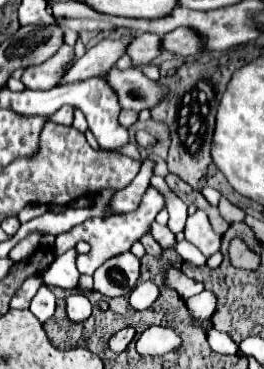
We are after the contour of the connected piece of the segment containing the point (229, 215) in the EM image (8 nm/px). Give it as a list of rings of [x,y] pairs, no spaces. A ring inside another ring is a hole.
[[[221,198],[219,202],[219,212],[227,222],[243,222],[245,220],[245,212],[237,206],[233,206],[227,198]]]

